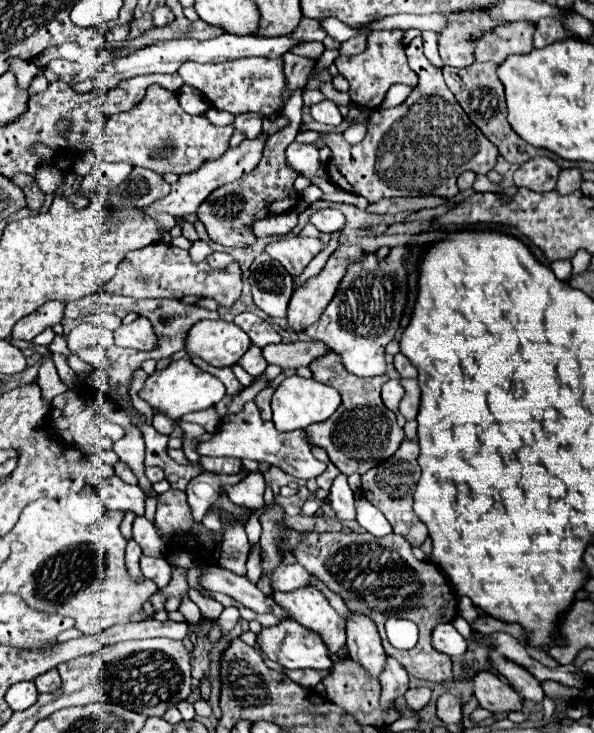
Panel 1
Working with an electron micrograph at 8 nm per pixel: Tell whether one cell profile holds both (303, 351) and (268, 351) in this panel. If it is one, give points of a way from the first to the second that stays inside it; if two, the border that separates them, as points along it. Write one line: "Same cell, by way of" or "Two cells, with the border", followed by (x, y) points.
Same cell, by way of (286, 350)

